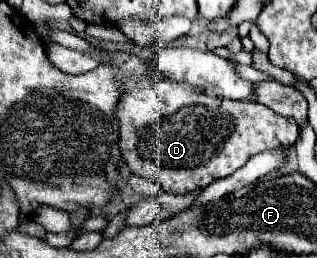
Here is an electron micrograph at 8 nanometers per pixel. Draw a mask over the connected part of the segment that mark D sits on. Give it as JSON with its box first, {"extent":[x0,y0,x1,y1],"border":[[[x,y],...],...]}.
{"extent":[108,52,298,196],"border":[[[114,52],[110,54],[108,62],[116,64],[124,72],[124,76],[128,76],[126,92],[118,106],[122,158],[132,170],[132,174],[156,182],[168,194],[182,196],[198,188],[204,188],[212,180],[230,176],[234,170],[242,168],[246,160],[250,160],[252,156],[266,150],[288,148],[298,138],[298,126],[294,124],[294,120],[286,120],[284,116],[270,112],[270,108],[266,108],[264,104],[258,104],[252,100],[248,102],[218,100],[218,98],[204,96],[202,92],[196,92],[186,84],[174,84],[166,78],[158,80],[158,76],[146,78],[150,76],[146,74],[148,70],[146,62],[128,52]]]}

